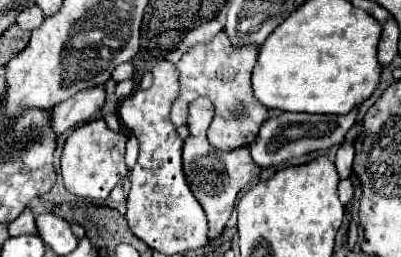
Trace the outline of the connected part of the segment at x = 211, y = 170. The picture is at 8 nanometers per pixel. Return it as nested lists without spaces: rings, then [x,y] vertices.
[[[207,98],[193,100],[189,104],[189,118],[187,118],[189,136],[185,138],[185,144],[183,144],[183,172],[185,172],[187,184],[193,192],[193,196],[199,200],[199,204],[203,206],[203,210],[207,214],[209,240],[217,238],[223,232],[223,228],[233,212],[239,190],[245,188],[251,180],[259,180],[259,176],[261,176],[261,168],[253,162],[249,148],[235,148],[231,152],[221,152],[209,144],[205,132],[211,124],[213,116],[215,116],[215,108],[213,108],[211,100],[207,100]]]

